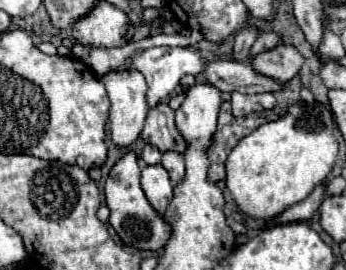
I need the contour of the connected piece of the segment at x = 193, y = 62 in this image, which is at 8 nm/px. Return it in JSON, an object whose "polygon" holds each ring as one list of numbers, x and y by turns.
{"polygon":[[153,47,131,57,127,71,143,73,143,77,147,79,147,103,149,107,155,107,157,103,173,95,183,75,199,75,203,71,203,65,205,61,199,57,195,47]]}

